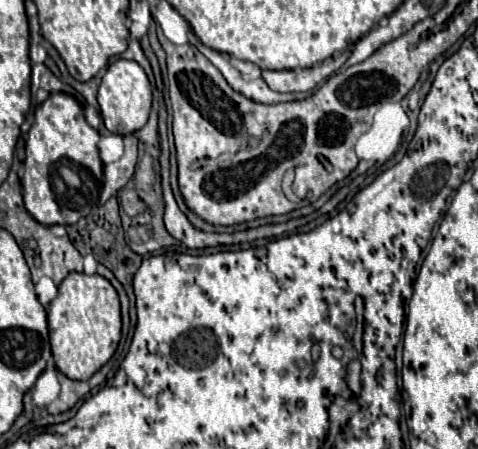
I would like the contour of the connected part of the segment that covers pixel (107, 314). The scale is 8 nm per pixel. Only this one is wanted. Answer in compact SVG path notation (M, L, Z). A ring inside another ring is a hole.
M68 274L60 284L60 294L48 310L52 356L62 374L76 380L88 380L116 352L120 342L120 300L114 286L100 274Z

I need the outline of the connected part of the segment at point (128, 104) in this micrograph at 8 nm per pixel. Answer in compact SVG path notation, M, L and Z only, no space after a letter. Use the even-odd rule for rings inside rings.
M124 58L114 60L100 82L98 104L100 104L102 120L110 132L120 136L138 132L146 124L152 106L152 90L144 68L134 60L124 60Z

